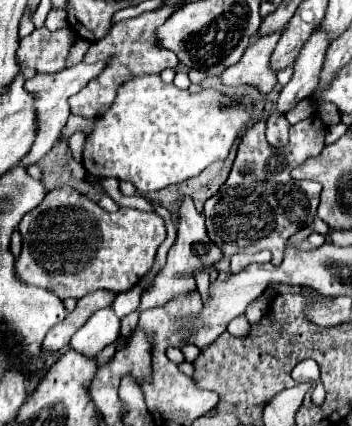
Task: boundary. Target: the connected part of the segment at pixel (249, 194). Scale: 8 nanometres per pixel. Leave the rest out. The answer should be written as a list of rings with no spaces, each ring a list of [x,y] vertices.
[[[313,115],[293,125],[289,145],[277,149],[265,139],[265,121],[257,121],[243,133],[229,179],[211,199],[205,201],[203,209],[207,235],[217,247],[221,247],[225,257],[269,249],[273,253],[271,263],[275,267],[281,265],[285,241],[299,229],[313,223],[321,195],[319,183],[295,181],[291,177],[291,169],[323,151],[325,129],[323,121]]]

